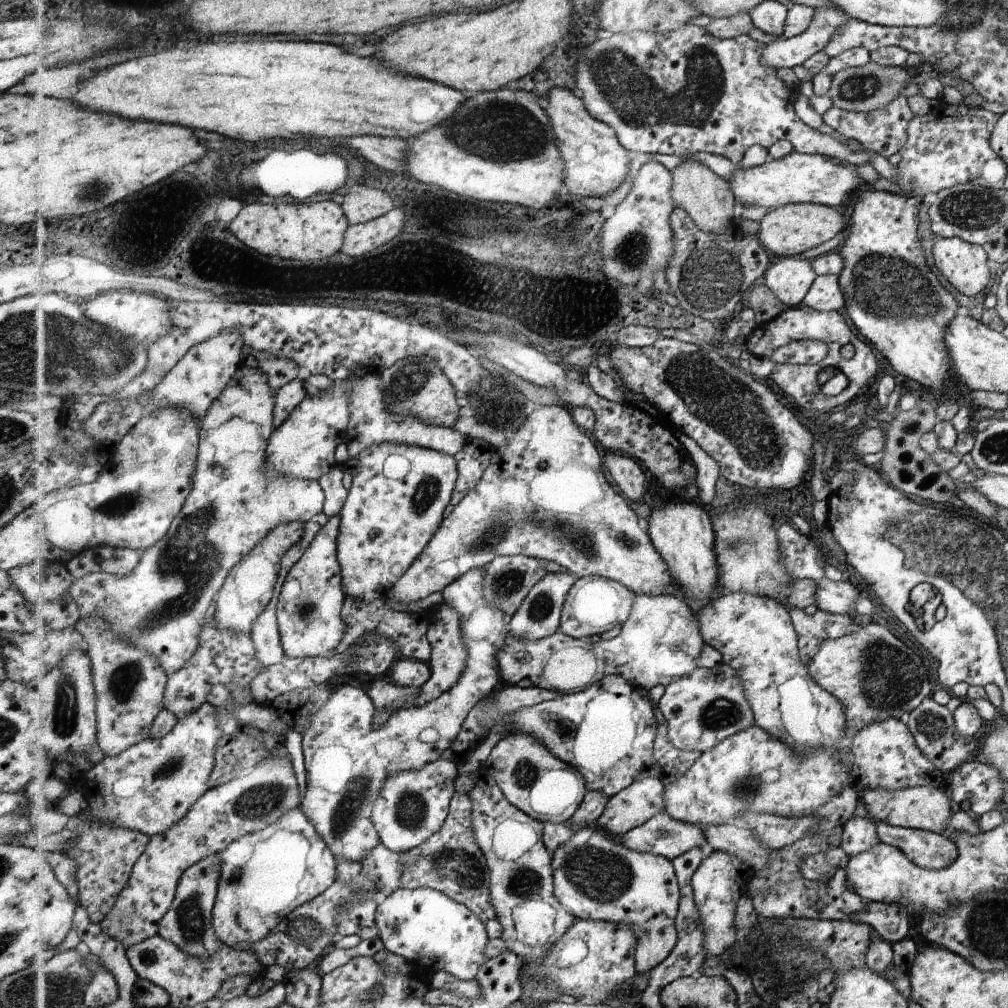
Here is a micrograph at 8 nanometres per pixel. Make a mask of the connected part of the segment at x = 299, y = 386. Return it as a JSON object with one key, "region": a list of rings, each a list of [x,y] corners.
{"region":[[[307,373],[295,378],[289,384],[277,390],[275,397],[274,422],[270,429],[279,428],[291,417],[291,413],[309,396],[305,377]]]}

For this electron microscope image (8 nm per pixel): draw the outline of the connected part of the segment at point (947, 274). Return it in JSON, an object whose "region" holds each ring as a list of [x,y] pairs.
{"region":[[[957,237],[936,238],[932,247],[937,270],[965,296],[975,296],[989,282],[985,251],[982,246]]]}

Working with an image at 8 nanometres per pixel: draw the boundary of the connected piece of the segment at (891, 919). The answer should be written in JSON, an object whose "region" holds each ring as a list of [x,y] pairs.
{"region":[[[867,902],[866,909],[852,916],[852,919],[869,924],[877,933],[877,937],[892,944],[904,939],[910,924],[905,910],[878,902]]]}

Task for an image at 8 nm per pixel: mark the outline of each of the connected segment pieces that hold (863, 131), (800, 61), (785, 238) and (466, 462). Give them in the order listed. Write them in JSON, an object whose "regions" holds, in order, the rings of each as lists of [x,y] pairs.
{"regions":[[[[898,95],[887,103],[887,106],[882,106],[873,112],[866,113],[863,111],[843,110],[837,106],[832,106],[822,116],[824,124],[829,128],[834,129],[845,138],[853,138],[857,140],[867,150],[873,150],[883,156],[889,158],[891,154],[895,154],[901,150],[901,146],[907,140],[907,124],[913,118],[913,114],[907,104],[904,96]]],[[[817,8],[813,23],[803,34],[790,39],[781,36],[777,42],[765,45],[763,66],[779,70],[804,65],[809,58],[824,51],[835,31],[841,30],[849,20],[850,16],[841,8]]],[[[791,203],[769,212],[760,222],[758,236],[775,259],[778,259],[802,256],[804,252],[833,240],[843,230],[843,226],[845,216],[837,208],[815,203]]],[[[469,438],[467,444],[455,455],[458,459],[458,484],[455,487],[452,504],[456,505],[470,492],[477,488],[477,484],[492,462],[496,448],[483,439]]]]}

